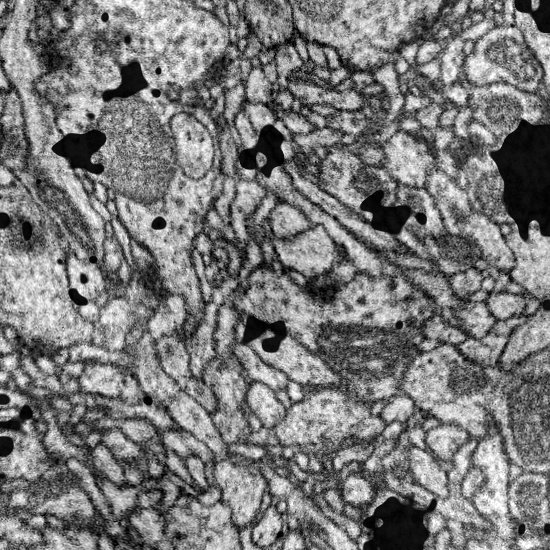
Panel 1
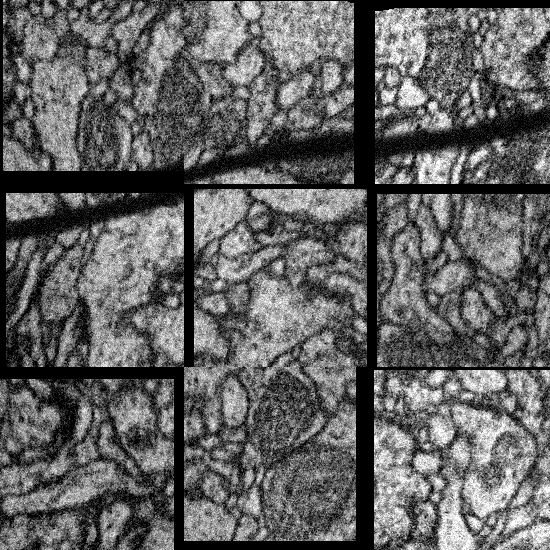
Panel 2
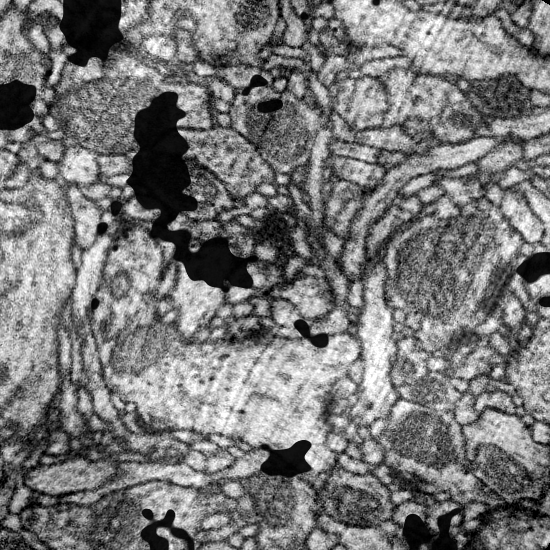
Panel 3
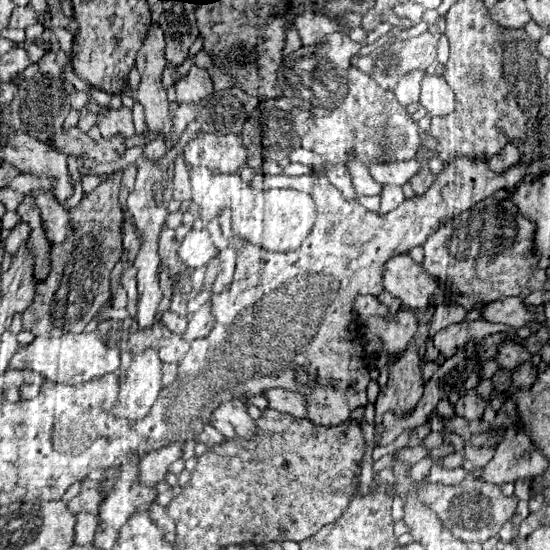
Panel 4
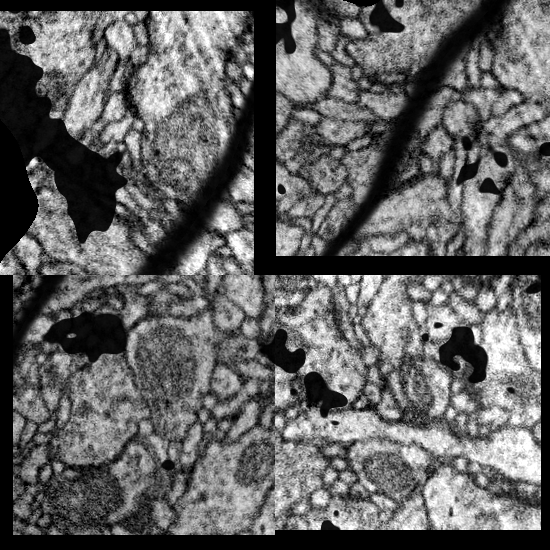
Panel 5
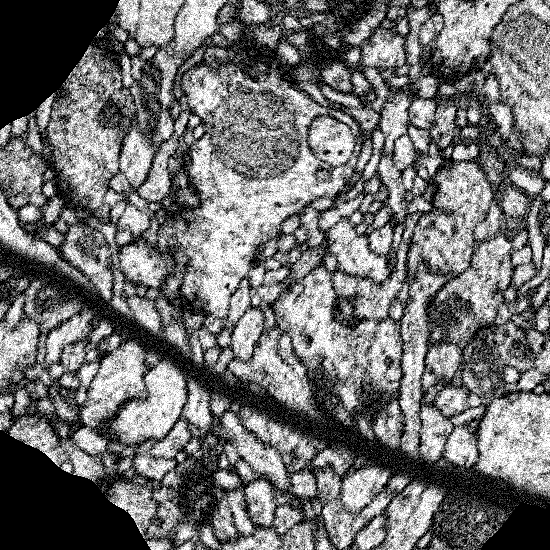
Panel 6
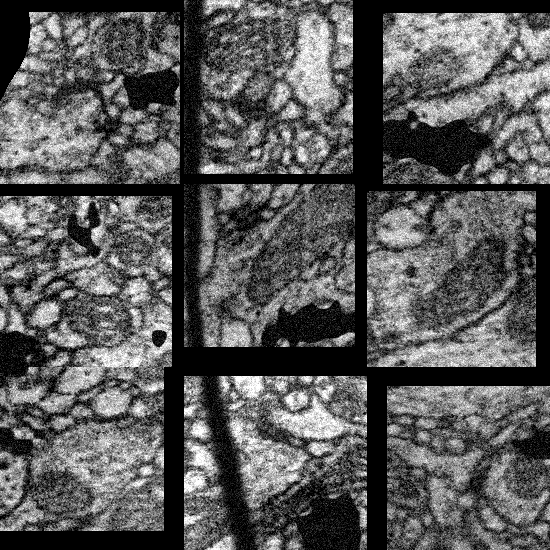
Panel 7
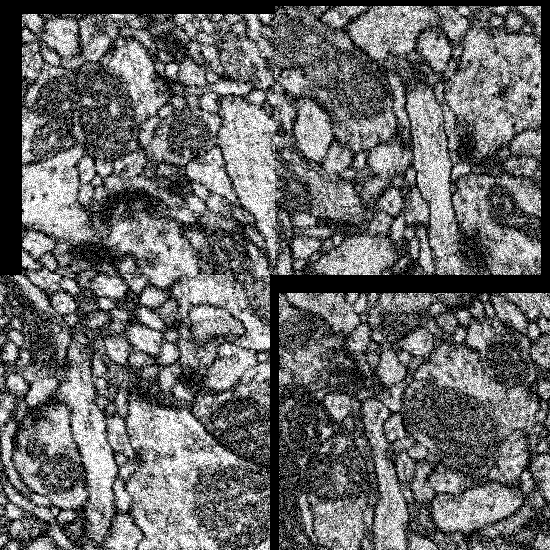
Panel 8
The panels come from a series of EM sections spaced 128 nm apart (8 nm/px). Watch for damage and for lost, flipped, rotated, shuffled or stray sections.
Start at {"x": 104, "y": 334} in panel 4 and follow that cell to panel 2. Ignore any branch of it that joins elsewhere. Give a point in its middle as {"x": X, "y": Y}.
{"x": 217, "y": 305}

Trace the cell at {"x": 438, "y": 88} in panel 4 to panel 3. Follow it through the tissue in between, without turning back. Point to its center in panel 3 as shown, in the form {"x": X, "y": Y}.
{"x": 515, "y": 207}

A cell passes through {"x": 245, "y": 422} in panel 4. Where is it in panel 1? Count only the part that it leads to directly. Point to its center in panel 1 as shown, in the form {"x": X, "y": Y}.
{"x": 259, "y": 113}

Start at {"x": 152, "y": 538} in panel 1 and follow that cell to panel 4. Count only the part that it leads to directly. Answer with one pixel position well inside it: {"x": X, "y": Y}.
{"x": 88, "y": 119}

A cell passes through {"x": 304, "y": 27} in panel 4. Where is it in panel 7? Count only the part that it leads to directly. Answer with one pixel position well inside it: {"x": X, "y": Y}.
{"x": 47, "y": 313}

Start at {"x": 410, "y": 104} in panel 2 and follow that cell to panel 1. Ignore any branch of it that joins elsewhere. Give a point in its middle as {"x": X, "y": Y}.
{"x": 356, "y": 490}

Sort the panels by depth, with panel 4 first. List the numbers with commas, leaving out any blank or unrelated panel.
4, 7, 8, 2, 3, 5, 6, 1

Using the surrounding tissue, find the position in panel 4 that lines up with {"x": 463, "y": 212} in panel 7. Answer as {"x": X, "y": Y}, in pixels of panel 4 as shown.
{"x": 220, "y": 482}

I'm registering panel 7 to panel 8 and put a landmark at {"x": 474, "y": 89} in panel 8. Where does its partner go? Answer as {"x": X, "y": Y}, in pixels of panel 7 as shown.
{"x": 431, "y": 49}

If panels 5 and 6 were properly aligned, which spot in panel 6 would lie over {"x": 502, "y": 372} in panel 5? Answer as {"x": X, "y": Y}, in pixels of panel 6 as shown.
{"x": 121, "y": 362}

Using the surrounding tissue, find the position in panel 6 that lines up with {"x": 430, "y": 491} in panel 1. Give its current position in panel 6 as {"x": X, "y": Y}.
{"x": 325, "y": 537}

